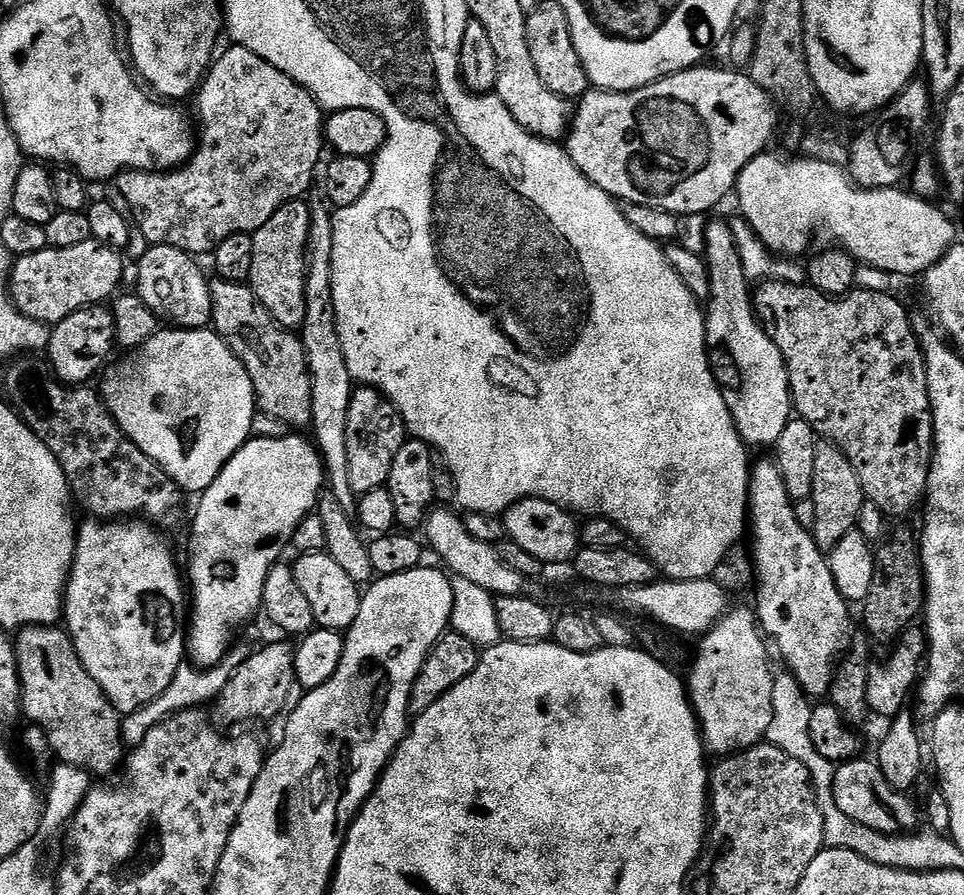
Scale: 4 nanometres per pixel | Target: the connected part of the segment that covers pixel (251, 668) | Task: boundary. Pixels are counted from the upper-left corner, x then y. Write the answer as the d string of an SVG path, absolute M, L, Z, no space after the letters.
M268 644L265 648L256 648L238 670L234 678L226 682L226 688L214 701L214 709L228 724L244 724L247 720L272 720L284 707L287 709L288 695L296 684L294 670L295 647L288 644Z

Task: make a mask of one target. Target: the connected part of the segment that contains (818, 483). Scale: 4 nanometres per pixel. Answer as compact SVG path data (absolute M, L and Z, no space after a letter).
M820 442L814 456L814 486L810 497L812 520L810 531L822 550L831 550L846 538L860 523L860 511L866 497L862 482L850 462L850 458L837 444Z

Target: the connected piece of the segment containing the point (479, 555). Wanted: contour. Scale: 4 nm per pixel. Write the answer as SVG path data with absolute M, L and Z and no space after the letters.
M440 506L428 513L428 519L422 525L423 532L427 547L431 551L433 548L440 555L439 563L453 577L474 582L474 585L480 586L494 597L519 596L525 591L526 578L518 574L518 570L510 570L510 566L502 562L499 547L495 544L478 542L478 538L474 538L470 530L466 530L463 519L459 515L455 516L447 507Z

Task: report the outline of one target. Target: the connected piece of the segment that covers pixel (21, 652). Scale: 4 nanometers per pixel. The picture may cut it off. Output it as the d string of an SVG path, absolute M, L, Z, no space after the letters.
M31 624L15 633L14 647L16 665L20 671L20 706L25 717L28 716L35 727L46 734L52 756L61 764L84 768L93 777L108 776L121 767L126 756L126 740L122 735L122 716L106 698L106 694L90 678L86 666L78 658L72 645L72 637L60 626Z

